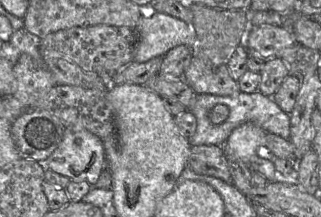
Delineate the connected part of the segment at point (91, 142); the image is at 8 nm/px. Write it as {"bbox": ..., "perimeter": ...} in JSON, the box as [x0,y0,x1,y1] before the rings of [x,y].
{"bbox":[43,128,107,187],"perimeter":[[[65,128],[57,149],[43,163],[45,170],[49,168],[72,181],[87,181],[92,187],[107,168],[102,141],[86,129]]]}

